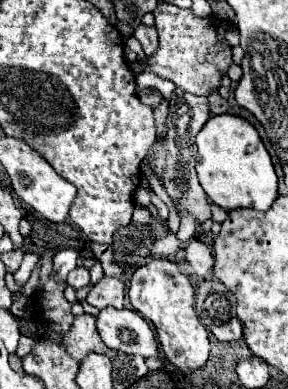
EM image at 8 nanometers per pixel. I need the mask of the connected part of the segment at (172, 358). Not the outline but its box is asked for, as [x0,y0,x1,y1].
[127,258,209,372]

